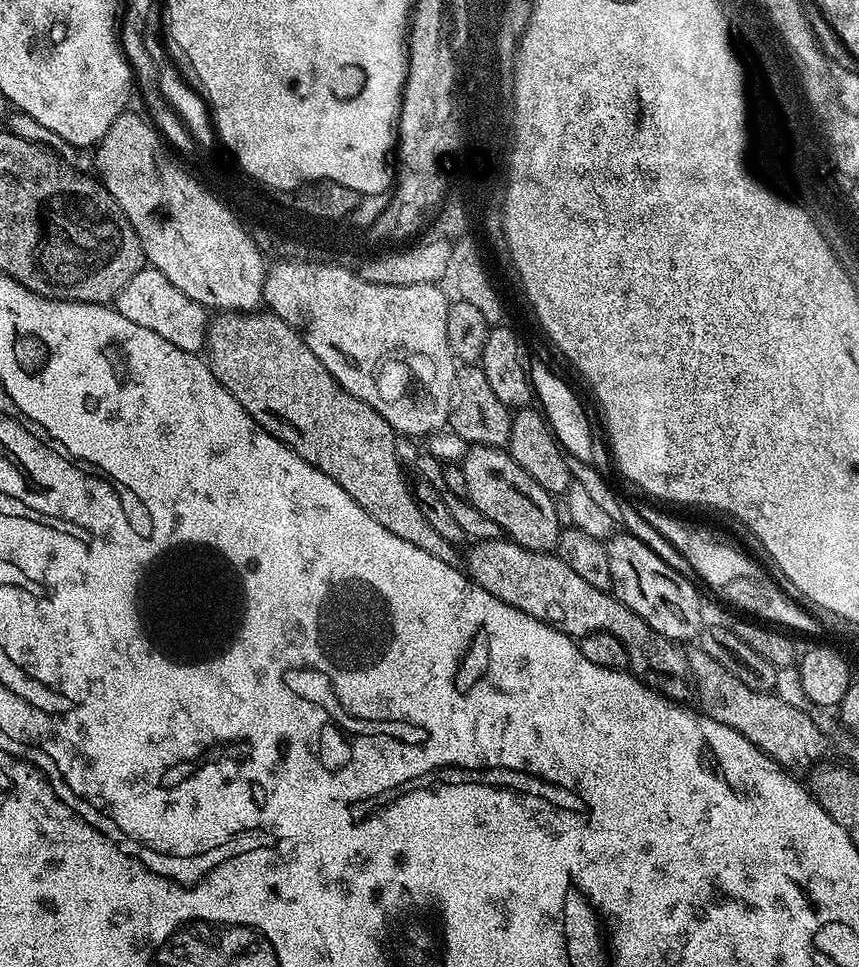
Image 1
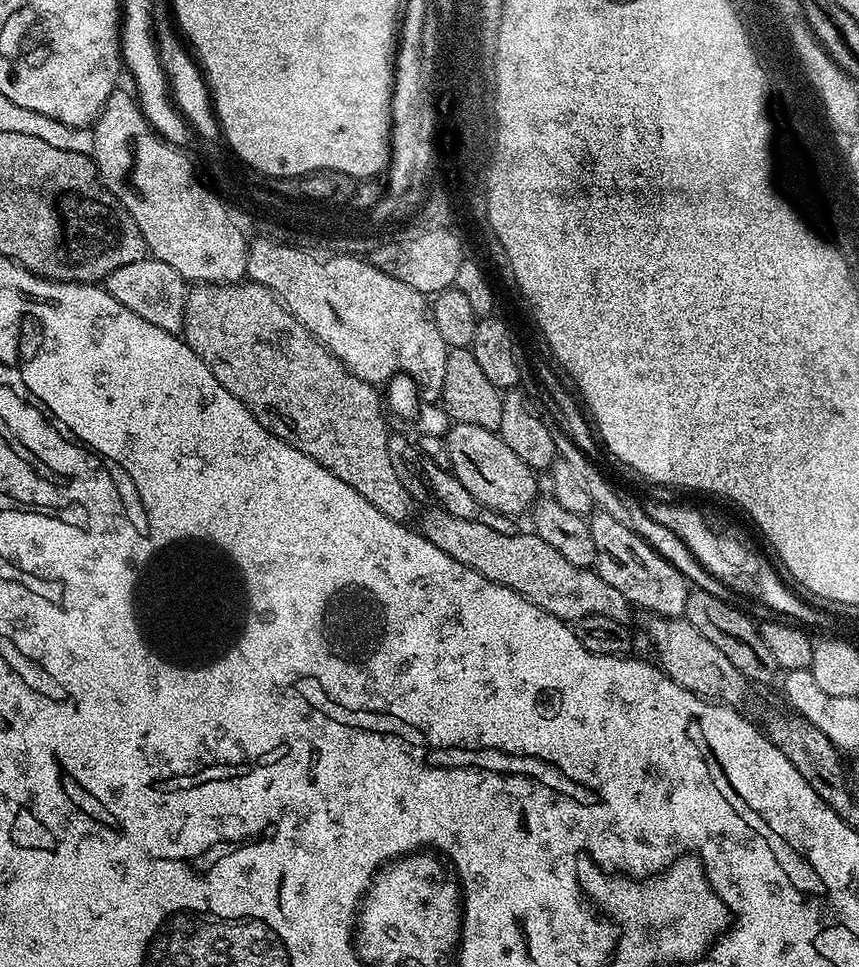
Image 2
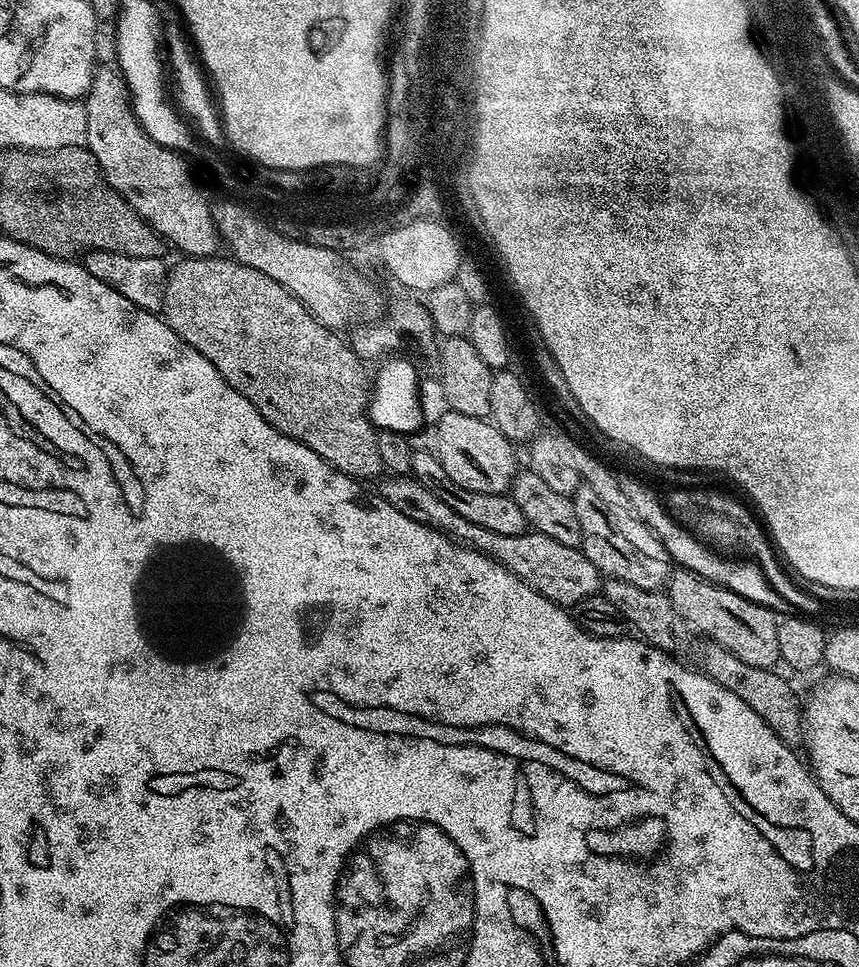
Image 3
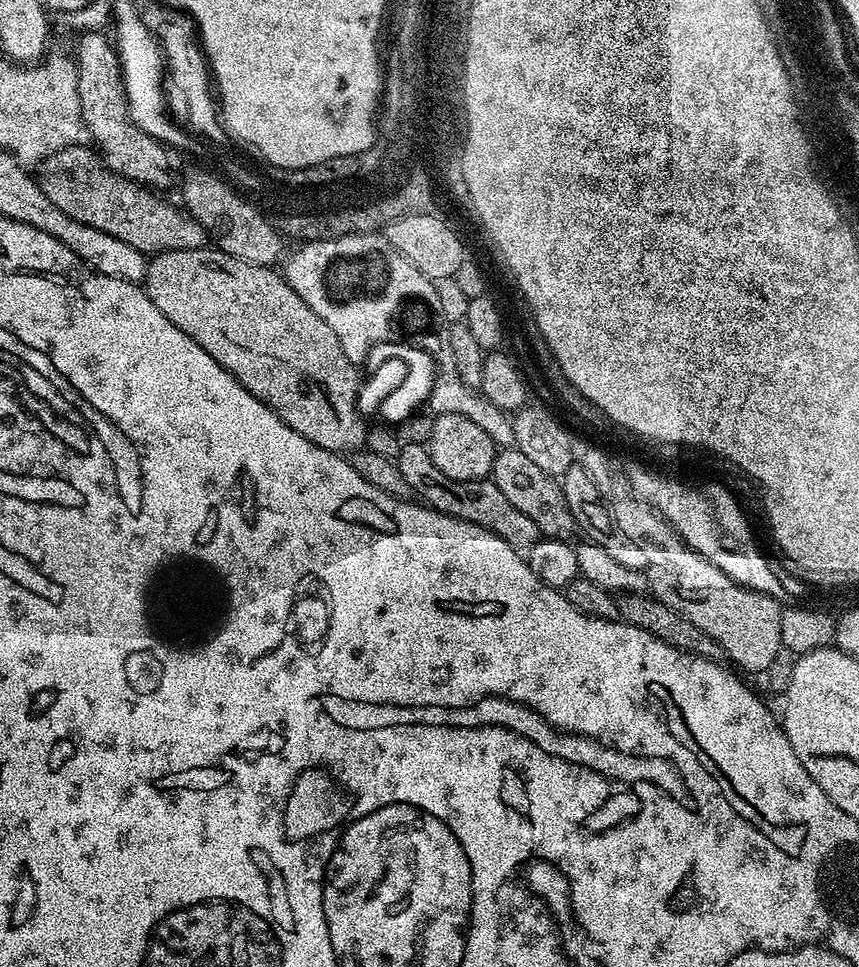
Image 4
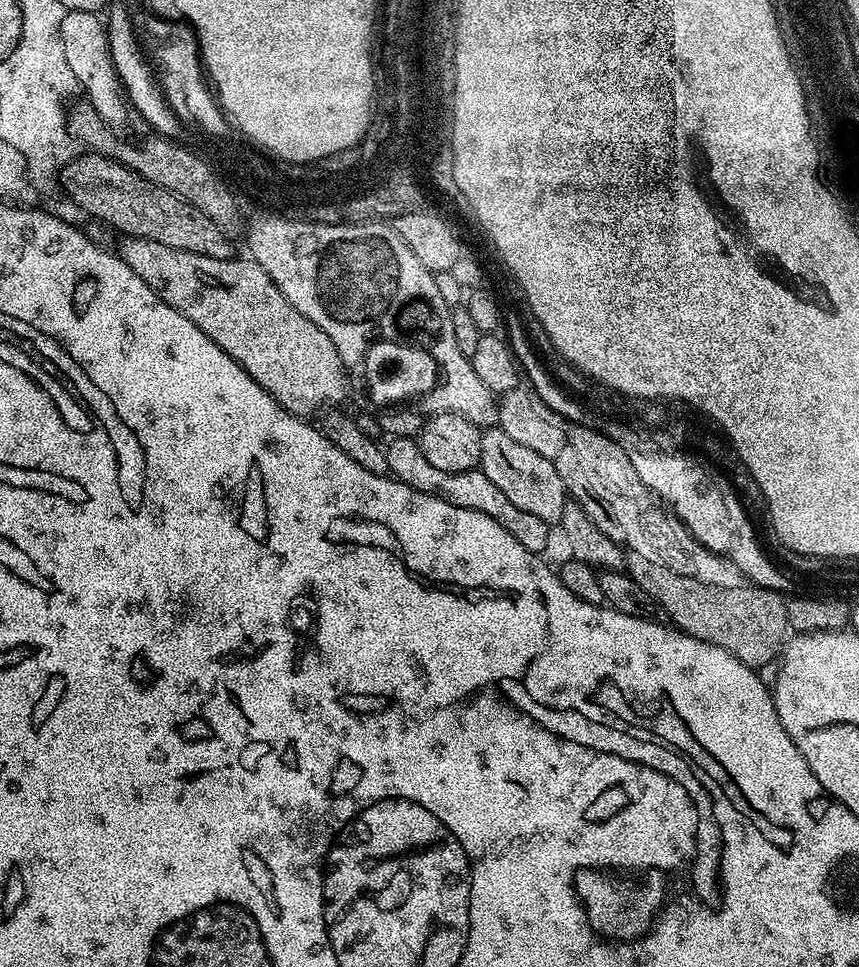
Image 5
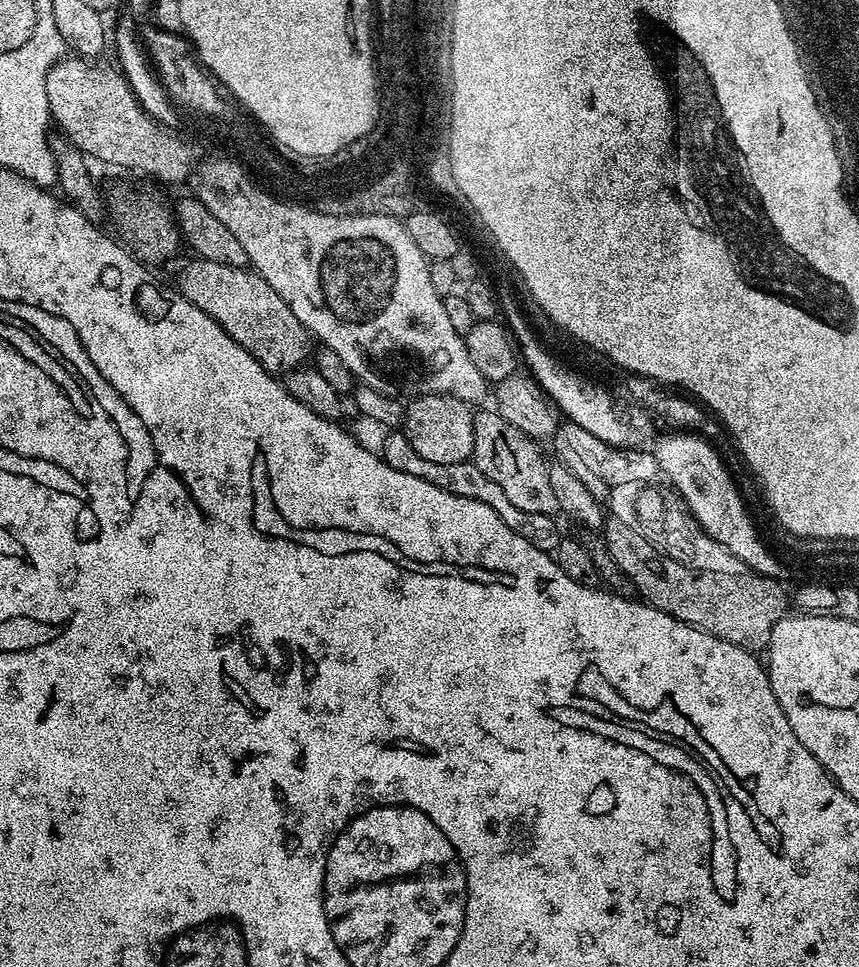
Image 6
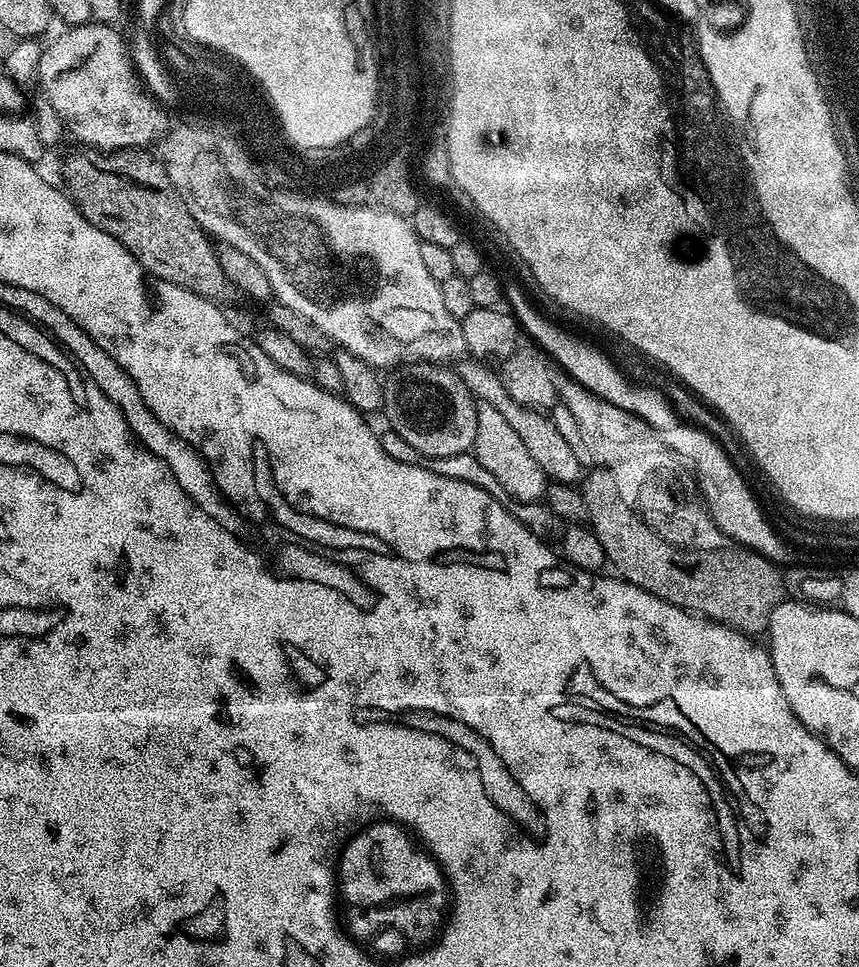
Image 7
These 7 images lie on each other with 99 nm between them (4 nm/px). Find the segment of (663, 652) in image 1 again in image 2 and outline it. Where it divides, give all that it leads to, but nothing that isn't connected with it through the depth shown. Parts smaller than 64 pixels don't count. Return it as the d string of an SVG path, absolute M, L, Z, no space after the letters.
M432 506L421 518L418 528L427 540L438 546L438 550L450 554L450 558L522 594L534 602L534 606L554 614L559 620L575 622L587 616L605 616L623 624L631 621L633 605L629 604L621 592L614 590L610 582L603 580L592 568L574 566L574 562L562 558L562 554L558 554L550 542L542 542L542 538L531 531L517 530L514 534L498 534L498 530L482 526L482 522L458 518L439 506Z

